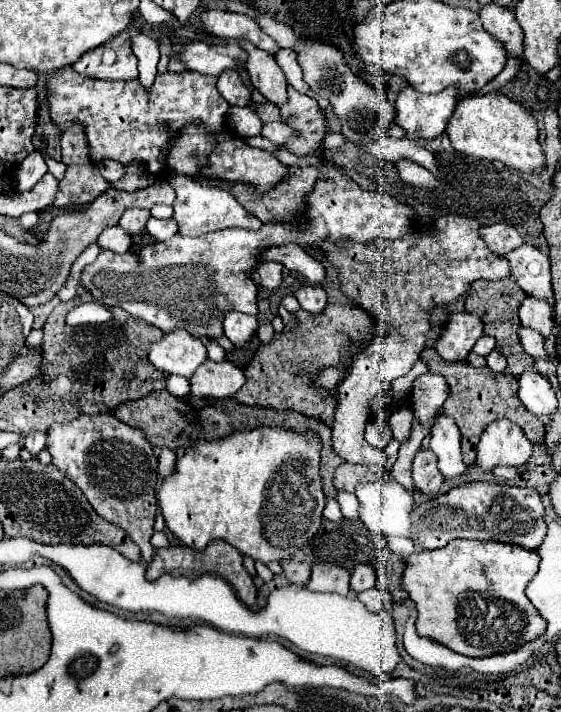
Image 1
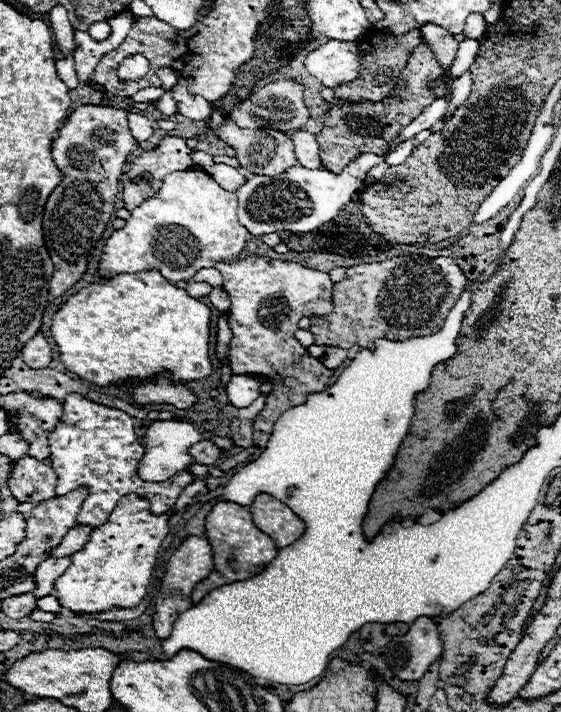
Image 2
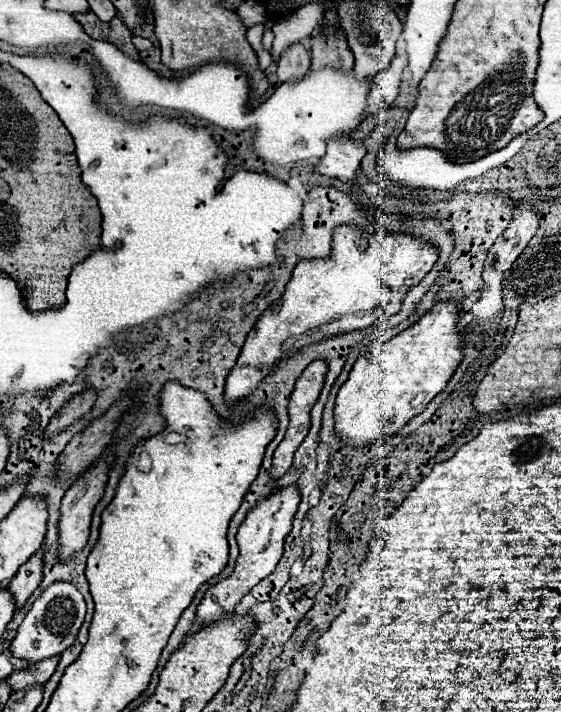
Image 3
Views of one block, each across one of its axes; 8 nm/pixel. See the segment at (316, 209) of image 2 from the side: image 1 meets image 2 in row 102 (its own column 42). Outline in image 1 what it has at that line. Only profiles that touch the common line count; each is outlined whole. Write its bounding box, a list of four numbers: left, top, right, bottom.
[24,432,48,454]

